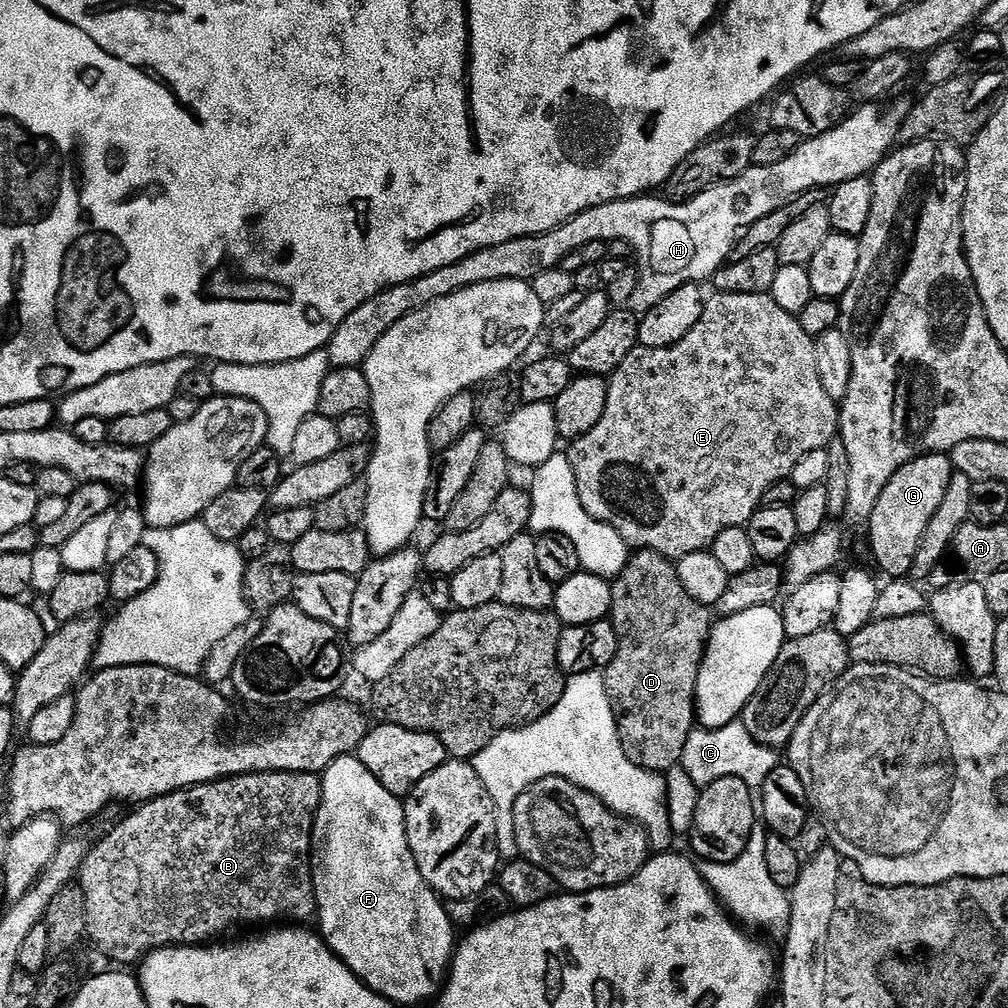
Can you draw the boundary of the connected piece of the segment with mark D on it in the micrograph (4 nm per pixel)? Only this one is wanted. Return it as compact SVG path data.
M636 550L629 555L626 566L611 581L612 610L610 619L620 638L620 645L602 675L612 713L616 719L618 734L626 757L636 767L667 774L680 764L686 750L686 738L690 738L697 723L696 687L698 670L708 649L708 636L712 633L714 612L702 602L694 602L686 594L686 586L676 573L676 566L668 557L647 550Z

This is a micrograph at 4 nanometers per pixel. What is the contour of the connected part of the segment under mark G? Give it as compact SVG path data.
M929 454L902 466L894 478L886 482L874 506L874 514L870 514L866 525L868 540L872 543L872 556L877 566L885 572L885 577L904 578L911 573L922 534L926 526L930 526L934 510L942 506L942 497L946 494L946 486L950 486L953 471L951 459L947 455Z

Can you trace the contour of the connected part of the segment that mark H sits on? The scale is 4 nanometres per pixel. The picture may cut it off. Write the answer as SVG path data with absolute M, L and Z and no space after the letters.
M900 100L889 112L880 112L879 103L860 104L857 112L855 109L836 128L805 139L794 154L778 162L778 166L747 168L738 178L707 188L693 200L655 200L655 195L645 194L630 200L606 202L580 212L565 224L554 226L554 230L483 248L458 262L450 262L450 266L442 266L442 270L434 270L422 278L382 290L374 294L374 298L362 302L362 306L358 306L358 310L354 310L354 314L350 314L346 322L334 330L326 349L329 365L332 368L359 368L382 334L386 334L386 330L394 330L394 326L411 312L482 282L530 282L546 270L561 267L566 254L574 254L578 246L586 246L586 242L591 240L625 240L636 251L640 259L640 281L636 296L630 298L627 307L637 314L649 312L662 302L662 298L683 284L704 282L712 277L723 264L728 263L744 229L758 222L758 218L766 218L766 214L778 210L803 192L828 190L850 178L868 176L897 147L900 125L908 117L909 107L909 101Z

